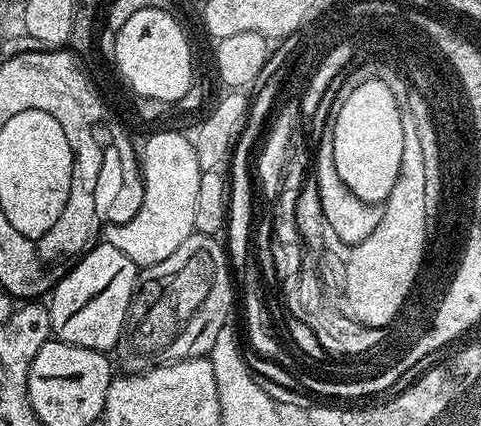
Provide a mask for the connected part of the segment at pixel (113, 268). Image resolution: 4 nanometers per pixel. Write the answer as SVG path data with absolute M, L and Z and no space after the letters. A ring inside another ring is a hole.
M99 242L88 247L72 264L75 265L60 278L55 293L53 293L54 288L50 293L50 296L52 295L51 300L49 299L51 335L54 339L66 344L110 353L111 347L114 344L116 347L120 343L125 331L127 314L131 306L131 295L135 293L137 283L137 265L128 256L121 254L121 250L117 250L117 246L106 242Z

